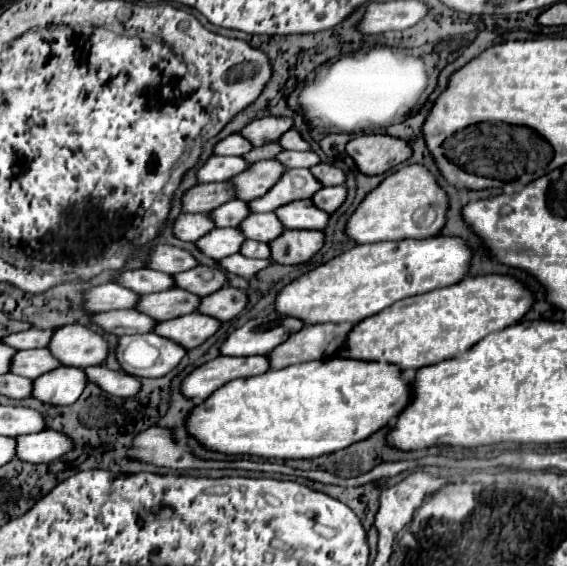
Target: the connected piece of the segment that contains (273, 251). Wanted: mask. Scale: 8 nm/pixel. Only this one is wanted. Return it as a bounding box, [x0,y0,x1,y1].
[270,230,324,264]

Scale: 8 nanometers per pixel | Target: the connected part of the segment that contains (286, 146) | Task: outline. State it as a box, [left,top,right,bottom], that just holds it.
[278,130,310,150]

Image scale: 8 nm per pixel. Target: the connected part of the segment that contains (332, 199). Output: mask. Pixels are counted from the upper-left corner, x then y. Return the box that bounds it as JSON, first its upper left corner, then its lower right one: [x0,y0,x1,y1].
[312,186,346,214]

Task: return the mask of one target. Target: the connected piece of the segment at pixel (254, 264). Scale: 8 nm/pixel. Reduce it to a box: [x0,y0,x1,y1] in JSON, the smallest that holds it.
[218,254,270,278]

